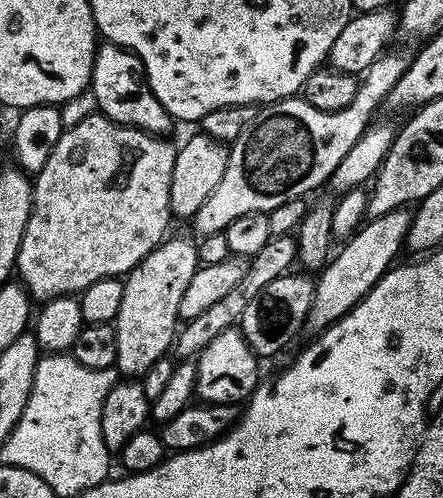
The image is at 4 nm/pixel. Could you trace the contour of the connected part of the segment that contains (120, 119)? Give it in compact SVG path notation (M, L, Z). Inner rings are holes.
M107 41L97 46L90 89L94 93L97 112L118 125L161 137L167 136L167 131L174 126L172 114L150 89L142 61L125 47L117 47L115 43Z

